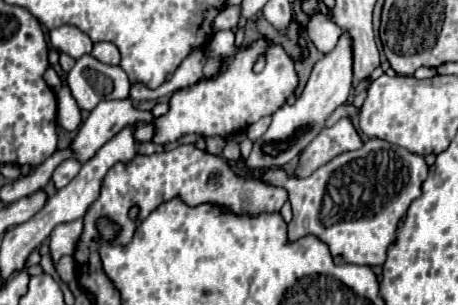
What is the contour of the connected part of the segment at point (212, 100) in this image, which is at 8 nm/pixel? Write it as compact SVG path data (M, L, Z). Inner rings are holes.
M233 31L215 33L215 37L207 45L207 55L223 57L225 63L219 75L213 79L203 79L187 89L179 89L173 93L169 101L169 113L155 119L155 143L167 145L189 133L201 133L205 137L227 137L229 133L245 131L259 117L273 115L275 109L279 109L287 101L287 97L297 89L299 79L295 71L295 61L285 53L281 45L271 43L267 47L265 41L259 39L251 47L239 49L233 45L233 41ZM259 53L267 55L267 63L261 73L253 73L253 63L255 57L259 57Z

